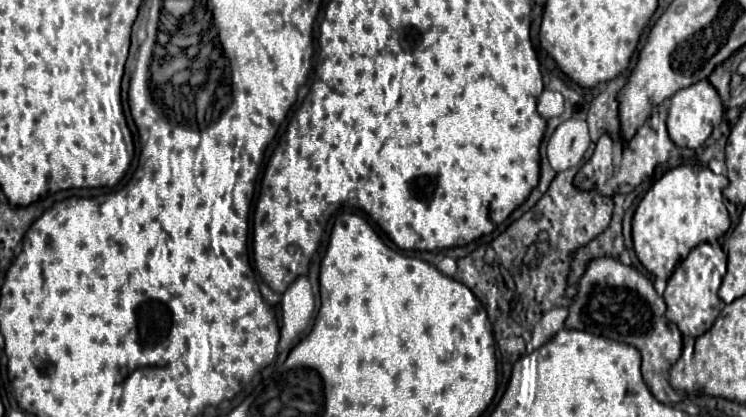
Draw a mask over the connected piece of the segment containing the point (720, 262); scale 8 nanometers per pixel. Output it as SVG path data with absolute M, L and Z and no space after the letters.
M710 243L695 246L689 256L679 264L679 268L673 272L673 276L667 282L667 290L663 294L665 304L667 304L667 318L677 324L681 334L697 338L705 334L715 318L719 316L723 302L717 296L721 280L727 272L727 256L717 245Z

